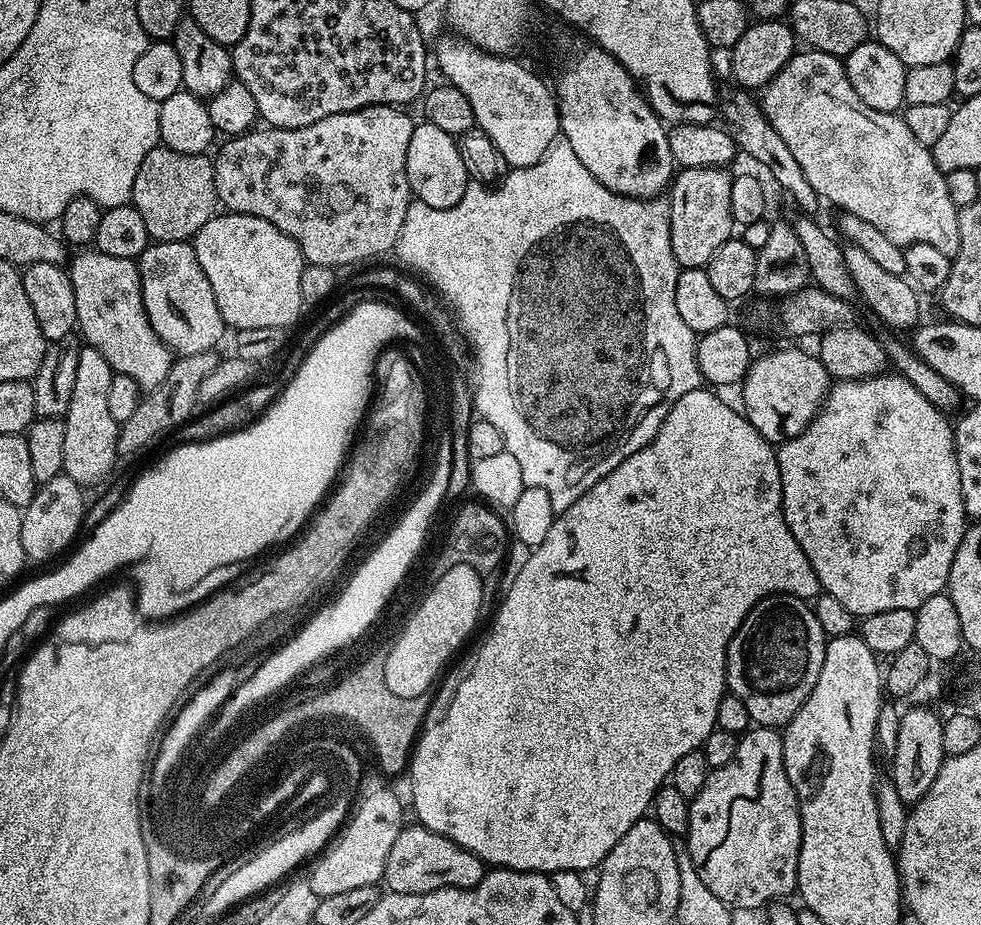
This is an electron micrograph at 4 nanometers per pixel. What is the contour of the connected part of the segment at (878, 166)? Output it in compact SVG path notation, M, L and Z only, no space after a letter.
M815 50L797 51L796 55L788 59L786 66L782 66L779 74L769 84L764 85L762 95L764 95L764 100L762 96L764 117L768 119L770 126L774 126L774 130L778 130L778 134L782 137L782 142L786 142L790 154L794 154L794 158L798 158L798 166L802 166L802 174L806 174L806 182L810 182L810 186L814 186L817 196L823 198L827 203L829 200L830 203L837 204L840 212L858 214L858 218L871 222L875 228L882 230L882 234L886 234L886 238L890 238L890 242L901 246L926 242L947 256L953 257L958 254L958 210L954 206L954 202L950 202L950 193L946 191L946 175L934 162L931 147L918 142L914 138L914 134L910 134L910 126L906 126L906 122L897 113L870 110L870 106L866 106L866 102L861 101L854 94L854 86L850 86L850 78L846 74L841 57Z

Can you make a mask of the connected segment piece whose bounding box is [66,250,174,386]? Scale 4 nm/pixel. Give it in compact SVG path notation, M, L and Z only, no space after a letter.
M95 250L77 252L80 253L71 257L66 271L74 286L79 335L86 341L87 347L98 350L102 358L106 358L113 373L130 374L142 386L162 382L172 368L174 353L164 345L162 338L158 338L154 326L150 326L150 318L142 302L137 261L114 258L114 254L102 254Z

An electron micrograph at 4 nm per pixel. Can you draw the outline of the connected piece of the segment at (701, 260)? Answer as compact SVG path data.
M681 168L675 173L670 185L670 246L681 269L704 268L710 262L714 250L733 235L732 181L733 173L728 168Z

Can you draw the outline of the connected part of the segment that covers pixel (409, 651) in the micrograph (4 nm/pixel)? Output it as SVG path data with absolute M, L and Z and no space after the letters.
M449 564L443 569L444 573L432 584L432 589L424 596L424 601L412 612L412 617L407 617L404 629L400 631L400 637L391 641L392 649L386 658L386 686L394 694L398 694L400 700L414 700L416 695L428 692L431 684L435 682L436 675L444 668L444 663L460 648L460 643L471 634L480 620L480 607L484 604L484 580L485 577L475 572L465 564Z

